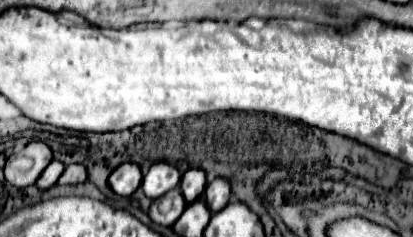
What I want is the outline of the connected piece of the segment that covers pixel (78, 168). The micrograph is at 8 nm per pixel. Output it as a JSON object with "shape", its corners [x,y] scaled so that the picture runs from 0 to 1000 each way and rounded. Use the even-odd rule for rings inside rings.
{"shape":[[[165,696],[140,755],[140,781],[184,781],[208,764],[208,713],[199,696]]]}

